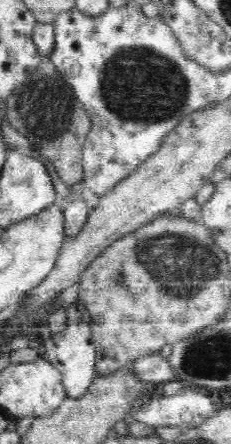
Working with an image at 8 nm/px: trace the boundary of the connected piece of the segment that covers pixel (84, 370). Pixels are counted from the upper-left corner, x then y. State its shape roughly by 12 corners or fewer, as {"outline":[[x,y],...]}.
{"outline":[[83,303],[67,311],[61,333],[45,335],[45,357],[65,395],[80,398],[97,376]]}

